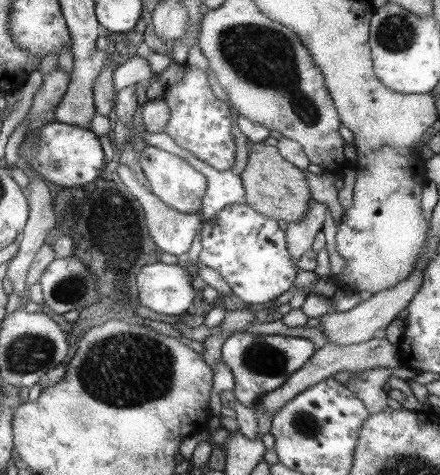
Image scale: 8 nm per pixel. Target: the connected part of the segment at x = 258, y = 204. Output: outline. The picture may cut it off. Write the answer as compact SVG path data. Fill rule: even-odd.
M250 143L246 166L240 173L243 186L243 203L257 211L261 216L271 219L283 219L287 224L295 222L307 212L309 204L309 187L305 183L305 173L285 161L275 147L260 143Z

